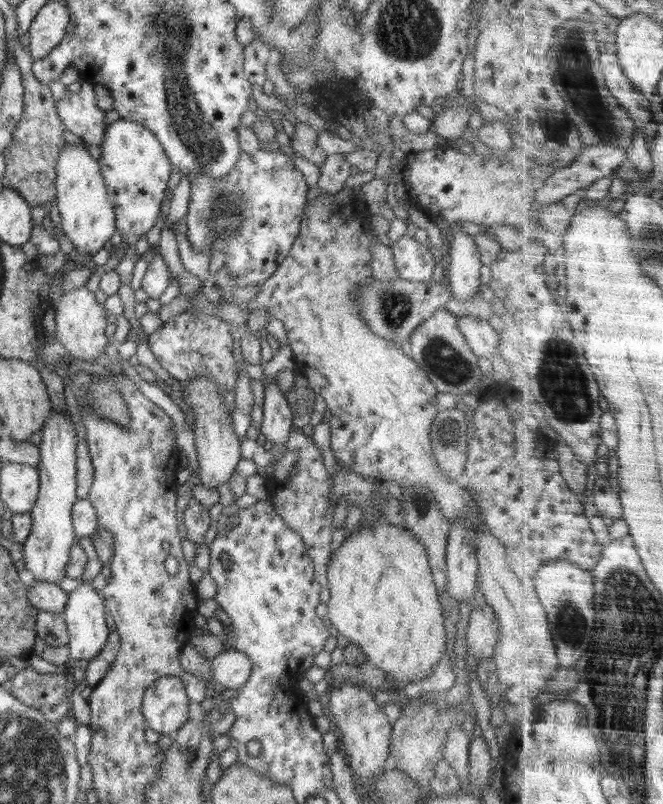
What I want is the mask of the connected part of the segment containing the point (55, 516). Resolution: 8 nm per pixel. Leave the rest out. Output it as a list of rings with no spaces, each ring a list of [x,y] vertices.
[[[50,408],[48,420],[42,424],[42,443],[38,446],[40,460],[37,465],[39,470],[39,494],[34,507],[30,510],[31,530],[24,541],[24,561],[26,569],[34,575],[37,582],[52,582],[59,585],[59,581],[65,576],[65,567],[70,556],[71,546],[78,541],[73,528],[73,506],[77,502],[77,454],[75,452],[76,436],[80,432],[79,423],[74,414],[74,409],[56,410]]]

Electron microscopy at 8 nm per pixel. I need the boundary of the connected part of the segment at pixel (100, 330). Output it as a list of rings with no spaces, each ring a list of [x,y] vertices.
[[[85,286],[69,290],[63,293],[57,306],[56,313],[56,339],[64,345],[66,351],[72,358],[78,358],[86,362],[98,362],[106,350],[108,340],[106,328],[108,328],[108,318],[102,303],[96,301],[94,293]]]

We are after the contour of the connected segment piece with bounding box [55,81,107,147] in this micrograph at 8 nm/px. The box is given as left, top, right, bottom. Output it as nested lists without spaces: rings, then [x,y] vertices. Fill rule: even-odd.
[[[82,81],[79,92],[66,92],[55,107],[67,130],[76,134],[87,146],[100,147],[107,124],[104,119],[105,112],[96,102],[92,85]]]

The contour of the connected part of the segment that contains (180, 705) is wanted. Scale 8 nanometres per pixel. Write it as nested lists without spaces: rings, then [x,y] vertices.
[[[161,676],[146,689],[141,709],[148,728],[174,735],[190,719],[190,704],[182,680]]]

